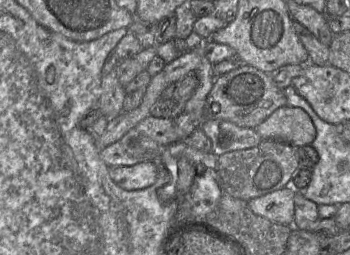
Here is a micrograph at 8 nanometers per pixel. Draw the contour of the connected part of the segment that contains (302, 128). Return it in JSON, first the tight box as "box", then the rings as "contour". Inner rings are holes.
{"box":[254,105,317,148],"contour":[[[288,105],[276,109],[254,129],[262,140],[281,140],[296,148],[311,145],[317,134],[308,113],[299,107]]]}

